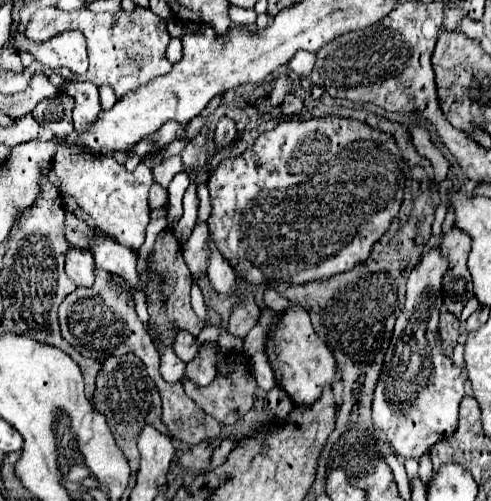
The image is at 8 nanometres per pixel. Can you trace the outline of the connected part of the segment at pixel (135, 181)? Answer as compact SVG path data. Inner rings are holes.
M74 146L74 150L62 150L62 154L58 154L58 162L54 162L54 178L58 178L60 182L60 192L74 196L82 212L88 214L90 226L98 226L100 232L114 238L118 244L138 252L138 248L144 244L144 232L150 220L148 190L152 174L146 164L140 164L134 172L128 172L116 158L78 158L78 148Z

